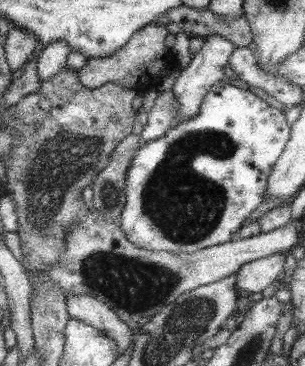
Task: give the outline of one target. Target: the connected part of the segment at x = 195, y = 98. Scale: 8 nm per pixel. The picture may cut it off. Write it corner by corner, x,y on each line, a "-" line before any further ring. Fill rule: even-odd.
212,34
203,38
202,47
193,54
187,66
179,69
179,74
170,90
174,94
176,104
178,104
175,119
171,127
187,117
193,117
198,114
198,108
204,99
204,95
208,92
208,88
218,81
226,79
222,70
228,64
230,55
234,49
235,47
228,40
225,40
222,36
218,36
218,34

